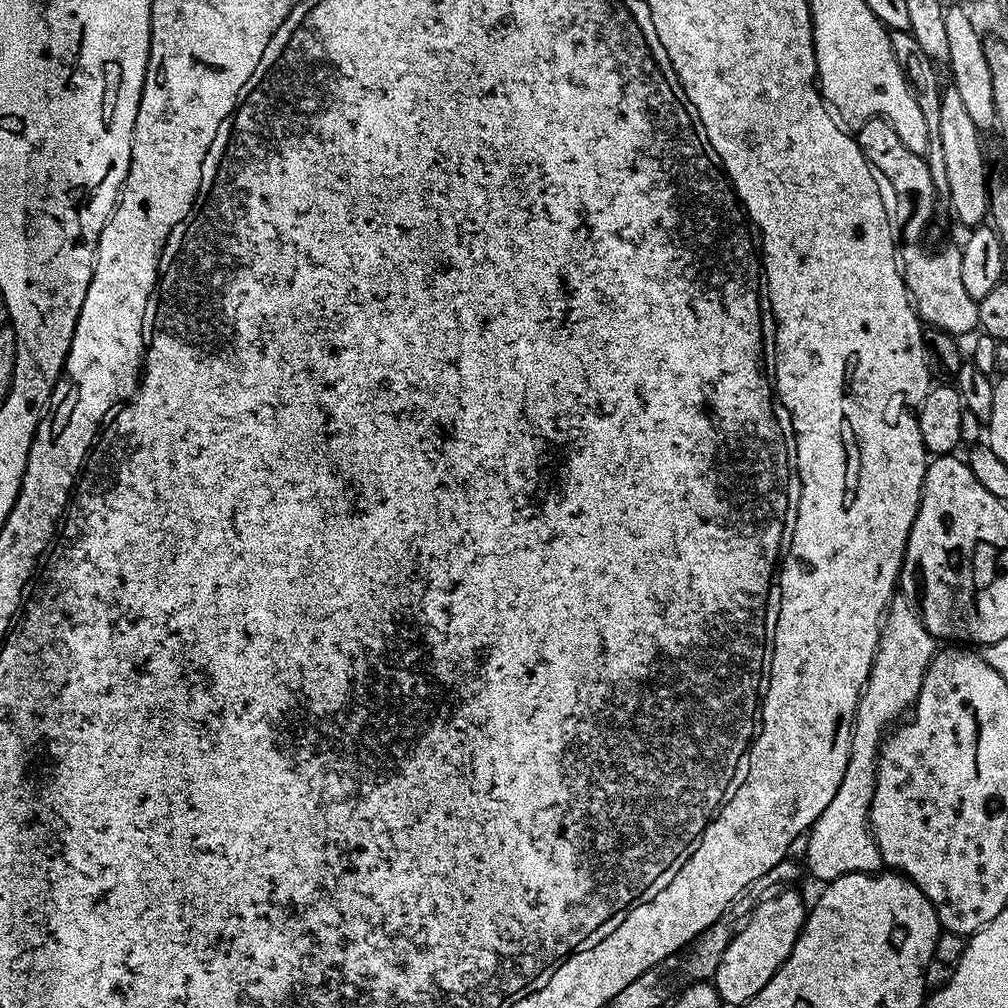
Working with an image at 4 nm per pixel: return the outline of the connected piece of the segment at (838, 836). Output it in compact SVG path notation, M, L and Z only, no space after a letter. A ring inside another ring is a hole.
M900 598L893 599L881 623L876 656L856 707L856 722L852 726L850 754L846 774L842 774L842 786L838 786L838 794L830 798L830 806L818 814L806 833L808 845L804 848L804 856L808 859L808 868L823 882L855 872L875 874L885 867L868 823L876 785L876 757L886 733L915 704L922 678L937 651L937 641L924 629L917 609Z

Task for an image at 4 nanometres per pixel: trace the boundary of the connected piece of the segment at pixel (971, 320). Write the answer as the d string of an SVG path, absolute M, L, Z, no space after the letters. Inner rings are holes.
M908 244L904 248L902 271L916 314L925 325L940 328L957 338L977 331L980 323L978 301L966 294L966 285L962 282L962 251L959 247L927 252L916 244Z

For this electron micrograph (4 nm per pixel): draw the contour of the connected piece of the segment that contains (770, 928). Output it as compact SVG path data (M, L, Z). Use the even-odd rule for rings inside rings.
M780 890L769 900L764 900L748 916L744 925L739 925L738 931L733 935L730 946L722 954L716 967L714 983L716 993L719 994L725 1005L743 1006L786 962L790 950L794 950L796 940L804 929L806 919L806 904L796 890Z

